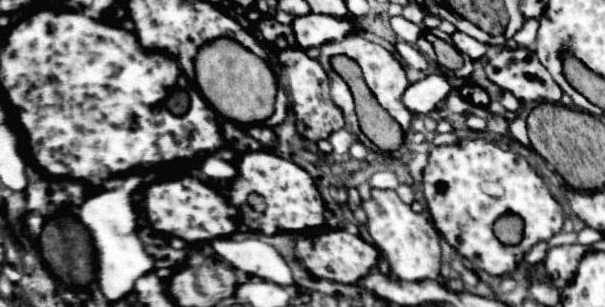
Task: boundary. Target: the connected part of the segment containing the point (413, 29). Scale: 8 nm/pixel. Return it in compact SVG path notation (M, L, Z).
M394 16L392 18L392 30L396 32L396 36L408 44L414 44L420 34L422 34L422 28L410 20L406 20L404 16Z

